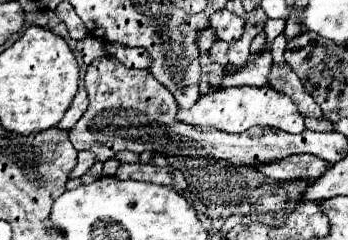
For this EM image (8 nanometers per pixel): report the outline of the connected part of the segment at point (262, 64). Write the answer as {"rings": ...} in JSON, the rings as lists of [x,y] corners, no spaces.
{"rings":[[[265,50],[261,58],[255,58],[255,62],[247,64],[247,70],[241,70],[239,74],[225,74],[219,84],[225,86],[269,86],[269,72],[271,72],[273,60],[271,52]]]}

